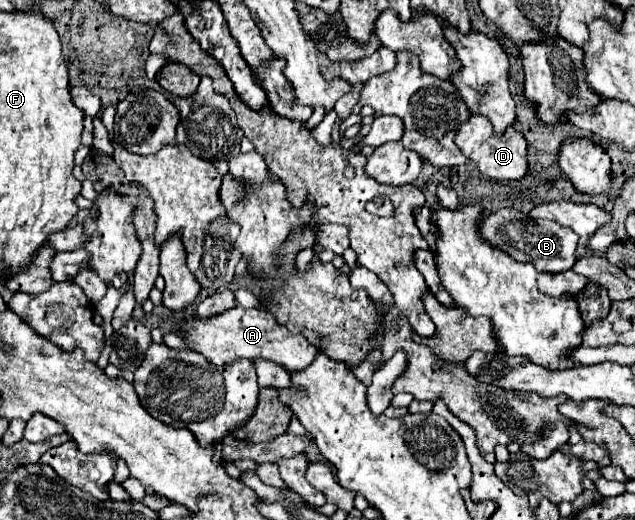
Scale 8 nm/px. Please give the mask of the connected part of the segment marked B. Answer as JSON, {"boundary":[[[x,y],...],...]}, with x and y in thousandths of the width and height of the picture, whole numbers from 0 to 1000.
{"boundary":[[[784,402],[772,413],[762,413],[753,425],[753,448],[765,467],[787,475],[806,498],[838,506],[847,525],[885,525],[901,517],[901,510],[907,506],[907,471],[913,456],[904,452],[904,444],[872,425],[847,429],[847,421],[835,421],[835,413],[813,402]]]}

